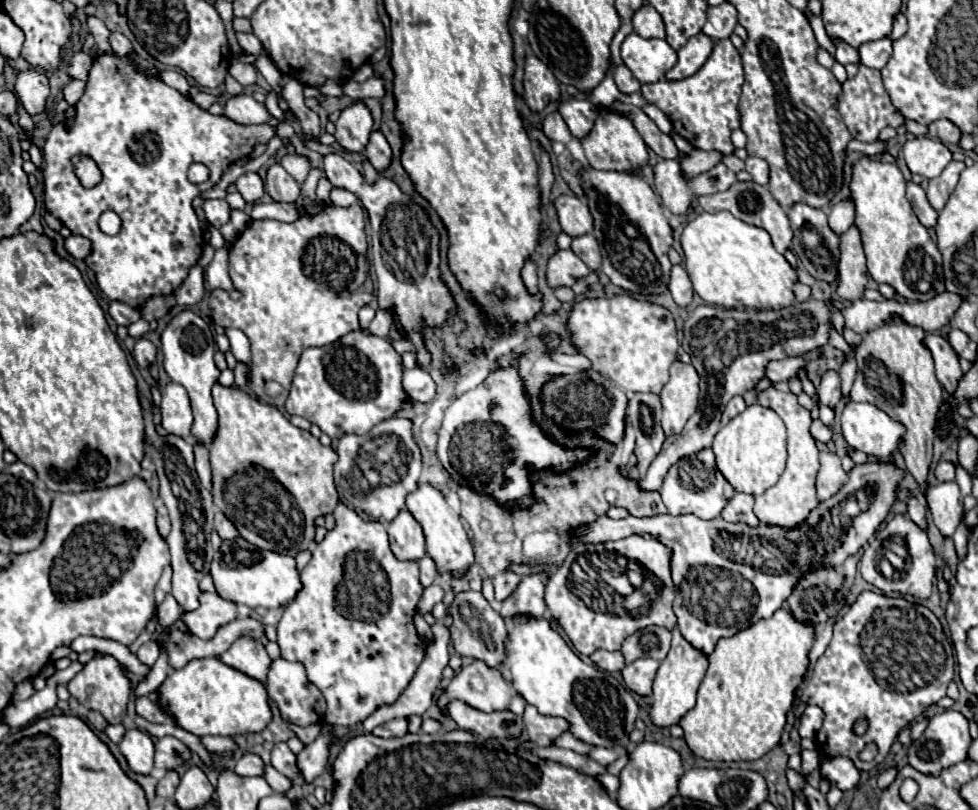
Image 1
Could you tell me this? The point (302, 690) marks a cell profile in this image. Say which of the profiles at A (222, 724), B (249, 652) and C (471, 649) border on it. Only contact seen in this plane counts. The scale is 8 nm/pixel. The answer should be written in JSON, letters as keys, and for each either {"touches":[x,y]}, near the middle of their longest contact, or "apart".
{"A":{"touches":[267,691]},"B":{"touches":[267,670]},"C":"apart"}

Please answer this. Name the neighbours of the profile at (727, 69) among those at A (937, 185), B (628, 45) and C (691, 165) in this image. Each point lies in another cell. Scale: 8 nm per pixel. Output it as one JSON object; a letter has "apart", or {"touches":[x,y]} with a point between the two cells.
{"A":"apart","B":{"touches":[652,82]},"C":{"touches":[709,150]}}

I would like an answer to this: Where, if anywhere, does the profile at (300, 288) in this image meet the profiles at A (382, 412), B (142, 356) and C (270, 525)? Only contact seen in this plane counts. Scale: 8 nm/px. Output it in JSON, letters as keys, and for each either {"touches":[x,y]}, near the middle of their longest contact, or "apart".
{"A":{"touches":[307,348]},"B":"apart","C":{"touches":[260,399]}}

